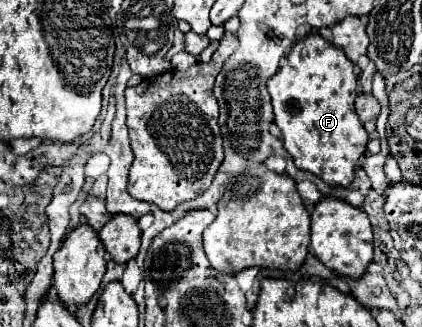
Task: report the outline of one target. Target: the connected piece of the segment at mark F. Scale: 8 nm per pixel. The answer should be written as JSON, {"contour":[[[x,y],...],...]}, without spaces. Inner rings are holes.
{"contour":[[[308,33],[306,37],[298,39],[292,51],[288,53],[288,63],[280,67],[278,73],[268,81],[268,91],[274,107],[274,123],[282,131],[284,149],[290,153],[298,169],[314,173],[328,185],[348,187],[354,179],[358,159],[366,151],[368,133],[354,111],[354,99],[358,95],[356,81],[358,77],[354,73],[354,63],[344,55],[344,51],[336,49],[330,41],[326,41],[318,33]]]}

